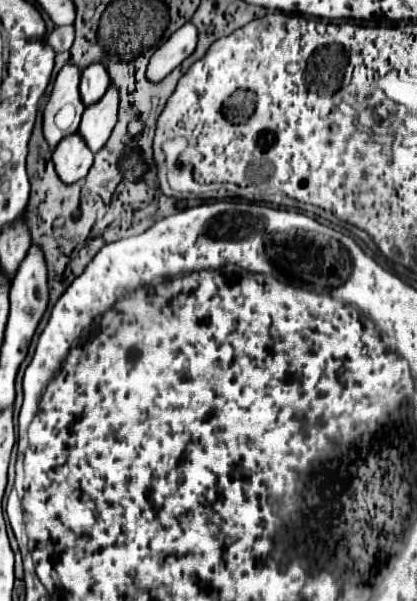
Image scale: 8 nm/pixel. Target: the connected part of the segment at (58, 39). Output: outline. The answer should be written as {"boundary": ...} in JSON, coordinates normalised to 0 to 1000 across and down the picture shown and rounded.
{"boundary":[[[163,42],[163,45],[144,45],[144,48],[129,48],[129,55],[115,62],[115,75],[134,85],[134,88],[153,88],[173,78],[177,72],[177,45]]]}

